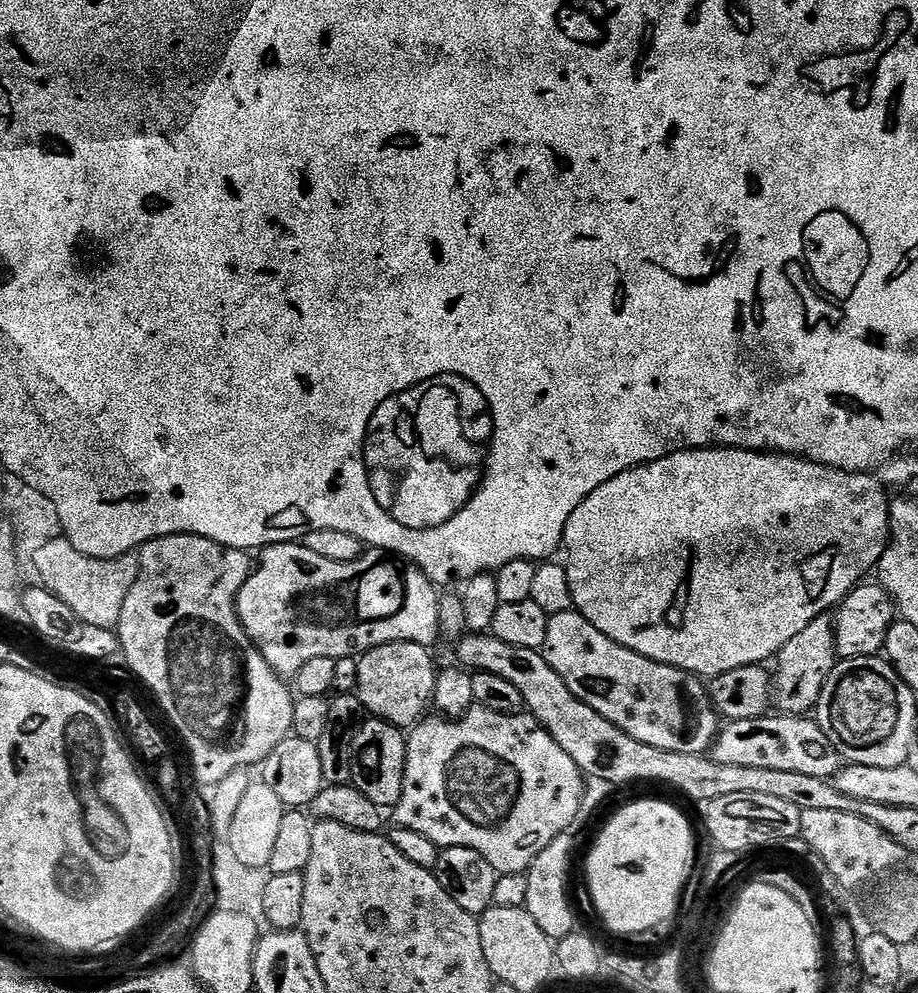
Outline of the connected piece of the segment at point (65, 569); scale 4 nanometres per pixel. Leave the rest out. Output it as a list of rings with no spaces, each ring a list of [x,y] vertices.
[[[67,538],[46,542],[46,546],[31,553],[30,560],[40,579],[37,581],[46,591],[60,598],[82,622],[108,629],[119,625],[126,594],[130,594],[140,573],[139,555],[129,554],[113,560],[90,558],[78,551]]]

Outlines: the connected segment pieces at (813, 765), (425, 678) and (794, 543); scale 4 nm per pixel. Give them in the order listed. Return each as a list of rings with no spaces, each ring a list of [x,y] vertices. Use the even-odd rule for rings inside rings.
[[[765,714],[753,720],[725,723],[710,749],[713,760],[726,766],[758,766],[761,770],[791,770],[832,780],[842,767],[840,751],[822,734],[815,719],[787,714]]]
[[[387,644],[363,653],[358,660],[356,687],[363,711],[401,730],[415,725],[432,703],[438,671],[437,665],[432,665],[432,654],[421,644]]]
[[[691,448],[690,450],[682,450],[669,456],[663,456],[649,464],[639,464],[637,468],[626,470],[622,474],[610,478],[610,482],[598,486],[598,490],[594,490],[594,494],[587,496],[582,502],[582,506],[578,506],[578,510],[574,510],[574,514],[570,514],[570,522],[566,522],[562,548],[565,553],[568,551],[566,567],[568,569],[573,609],[581,612],[586,618],[586,622],[590,622],[598,630],[602,630],[602,634],[606,634],[606,638],[610,638],[614,642],[618,642],[622,646],[642,654],[654,662],[665,664],[666,666],[674,666],[678,670],[691,672],[692,675],[701,678],[711,678],[718,674],[726,674],[726,670],[738,670],[738,666],[764,664],[771,661],[780,655],[781,650],[786,646],[786,642],[790,642],[790,638],[794,638],[797,634],[802,634],[802,630],[806,630],[806,626],[810,626],[810,622],[814,622],[814,618],[831,613],[839,605],[840,601],[867,577],[864,575],[871,568],[873,571],[879,565],[882,554],[888,549],[890,539],[890,496],[884,493],[883,486],[874,477],[875,475],[867,472],[843,472],[837,468],[827,468],[825,464],[816,464],[812,460],[806,460],[799,456],[785,456],[778,452],[766,451],[747,452],[744,448]]]

